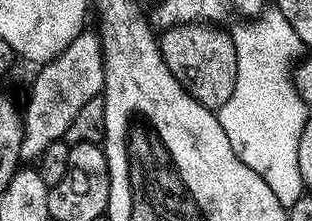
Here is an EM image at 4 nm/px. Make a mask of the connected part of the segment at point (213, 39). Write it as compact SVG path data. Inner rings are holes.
M203 20L168 25L164 34L158 35L161 56L169 64L169 72L201 104L218 111L233 96L237 84L237 48L230 33L219 26L206 26Z

